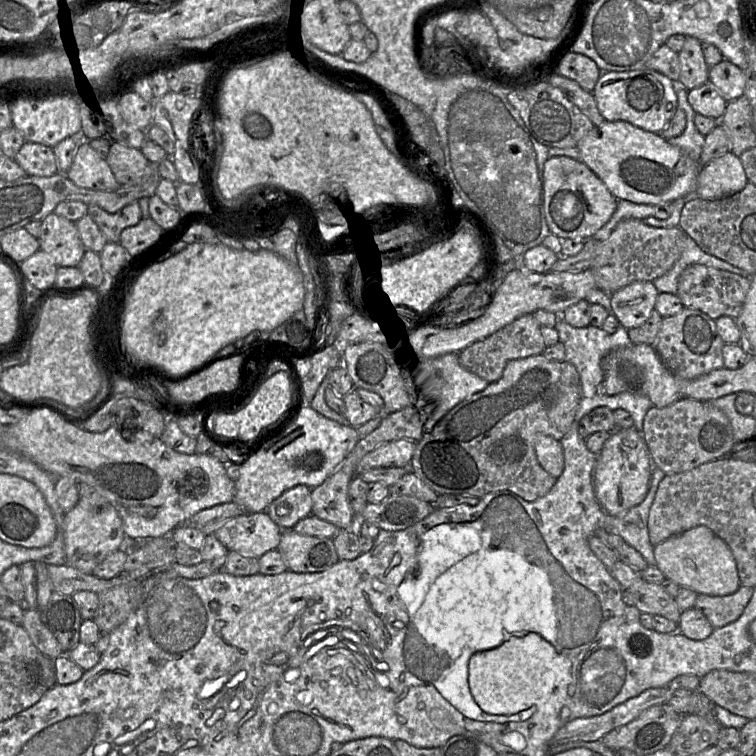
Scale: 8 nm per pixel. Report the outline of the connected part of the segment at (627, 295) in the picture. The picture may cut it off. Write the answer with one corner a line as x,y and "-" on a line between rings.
637,281
611,294
611,311
627,330
644,324
655,308
659,292
651,281

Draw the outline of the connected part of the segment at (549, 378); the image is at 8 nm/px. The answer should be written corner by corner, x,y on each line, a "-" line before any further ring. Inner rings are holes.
542,353
538,355
528,356
526,358
519,358
510,360
503,371
500,379
491,382
481,392
473,394
471,397
458,403
450,408
434,425
426,427
415,442
415,450
411,460
411,470
434,492
441,494
461,494
471,495
481,498
482,496
501,490
509,490
526,501
534,501
546,495
556,482
556,478
546,472
540,465
535,453
535,439
538,435
551,436
560,441
562,437
569,430
574,421
581,399
581,382
580,376
575,366
567,361
555,361
546,358

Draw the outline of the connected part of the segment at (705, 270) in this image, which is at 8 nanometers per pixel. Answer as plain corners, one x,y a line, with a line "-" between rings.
692,264
686,267
679,276
677,296
684,307
700,310
713,320
721,316
736,319
741,312
750,286
751,279
749,278
726,270

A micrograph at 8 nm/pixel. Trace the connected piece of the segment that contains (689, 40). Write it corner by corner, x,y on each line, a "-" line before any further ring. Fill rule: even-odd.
686,36
684,45
678,53
680,74
677,84
687,90
708,82
708,70
701,49
701,42
692,36

